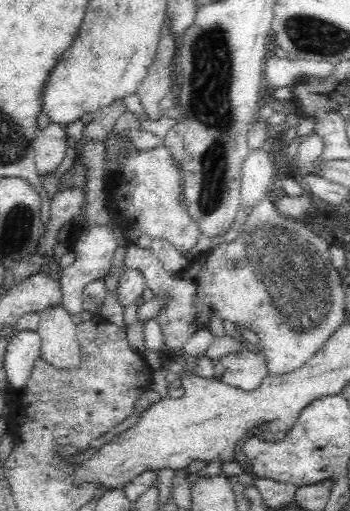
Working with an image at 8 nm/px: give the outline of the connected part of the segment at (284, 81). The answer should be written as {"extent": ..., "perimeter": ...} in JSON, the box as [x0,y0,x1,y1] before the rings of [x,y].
{"extent":[262,55,333,88],"perimeter":[[[275,55],[263,60],[262,77],[268,88],[289,87],[296,82],[299,75],[318,75],[329,77],[333,73],[333,64],[327,61],[291,61]]]}

